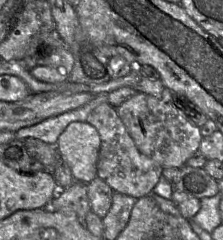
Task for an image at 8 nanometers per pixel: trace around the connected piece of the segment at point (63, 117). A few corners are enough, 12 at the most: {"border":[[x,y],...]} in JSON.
{"border":[[96,95],[86,105],[21,128],[16,139],[32,137],[57,149],[58,138],[74,121],[86,121],[105,101]]}

